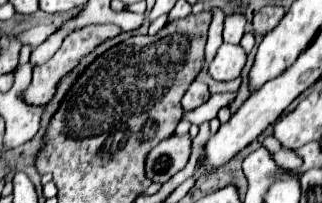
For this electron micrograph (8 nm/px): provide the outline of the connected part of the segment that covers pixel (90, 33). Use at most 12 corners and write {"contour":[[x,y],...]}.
{"contour":[[86,25],[64,37],[46,63],[32,69],[20,93],[44,107],[58,83],[102,41],[120,35],[118,25]]}

